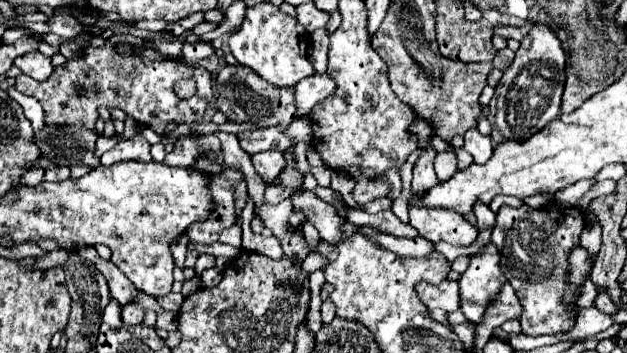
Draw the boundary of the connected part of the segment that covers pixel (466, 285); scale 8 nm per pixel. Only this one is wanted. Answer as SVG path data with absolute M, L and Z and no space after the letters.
M489 241L469 261L467 271L459 279L459 293L463 299L487 307L507 279L499 269L499 251Z

